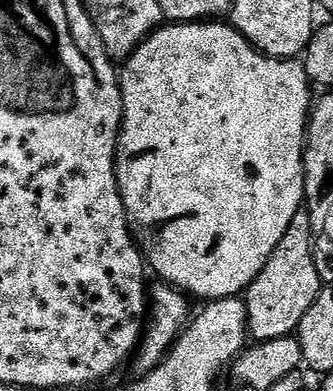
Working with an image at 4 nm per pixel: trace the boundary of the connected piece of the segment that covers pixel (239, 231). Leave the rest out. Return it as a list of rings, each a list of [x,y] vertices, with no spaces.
[[[203,20],[201,22],[184,22],[181,24],[166,24],[150,34],[149,37],[143,39],[135,48],[132,55],[126,59],[122,70],[122,87],[120,93],[122,95],[122,130],[118,133],[118,153],[116,155],[116,169],[118,172],[118,187],[120,188],[120,196],[122,203],[126,209],[126,219],[130,221],[130,232],[134,235],[134,240],[138,244],[138,249],[142,252],[142,257],[148,263],[149,269],[159,274],[163,283],[169,284],[187,295],[193,296],[195,299],[213,300],[215,298],[237,298],[256,280],[256,276],[260,276],[260,272],[264,268],[264,264],[268,264],[268,260],[272,256],[272,252],[276,252],[276,244],[280,244],[280,240],[284,240],[284,232],[288,232],[288,224],[292,224],[292,220],[303,209],[306,201],[306,131],[310,115],[312,113],[312,97],[310,98],[310,90],[312,91],[312,83],[306,74],[306,67],[301,61],[287,60],[285,58],[270,58],[263,54],[261,50],[254,49],[243,34],[239,34],[233,25],[217,26],[219,23],[214,20]]]

